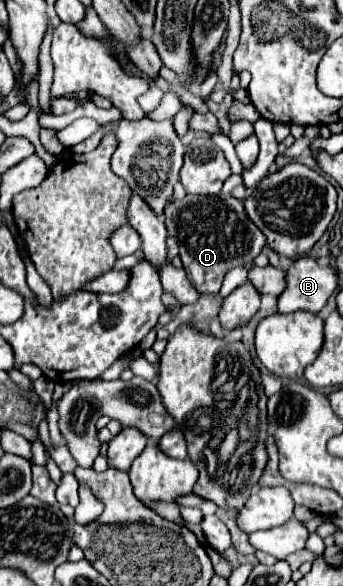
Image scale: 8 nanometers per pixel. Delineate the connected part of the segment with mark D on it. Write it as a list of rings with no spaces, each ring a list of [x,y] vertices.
[[[188,194],[180,202],[170,202],[166,206],[166,226],[168,236],[176,236],[180,240],[180,258],[188,280],[200,294],[218,294],[224,274],[236,266],[236,262],[252,262],[266,244],[266,236],[252,224],[252,220],[244,212],[244,204],[232,196],[192,196]]]

